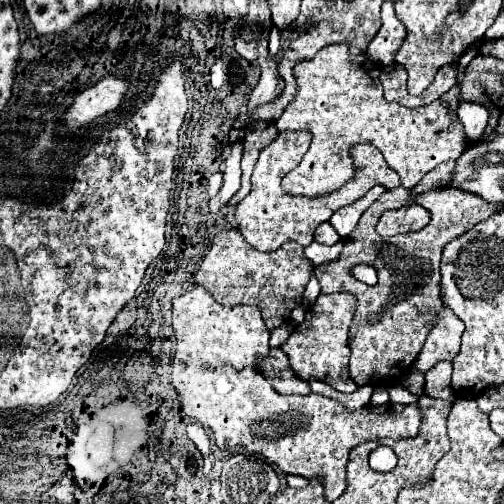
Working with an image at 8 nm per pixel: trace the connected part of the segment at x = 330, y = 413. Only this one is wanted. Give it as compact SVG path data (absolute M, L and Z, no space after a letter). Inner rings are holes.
M204 287L188 289L180 307L184 307L188 315L180 315L180 311L174 315L172 327L176 333L176 355L172 363L176 363L176 367L188 367L194 363L195 371L186 371L190 375L172 375L172 385L184 413L192 421L206 427L200 419L206 417L204 409L208 411L208 429L214 433L220 449L232 451L240 447L264 455L286 475L300 475L306 479L320 475L324 479L324 497L334 501L346 491L346 463L350 451L358 443L384 437L408 439L418 435L422 423L418 403L396 405L388 401L380 407L368 405L358 411L348 411L340 401L316 393L304 397L284 397L276 393L254 367L258 359L264 359L270 351L270 331L264 325L258 307L218 305Z

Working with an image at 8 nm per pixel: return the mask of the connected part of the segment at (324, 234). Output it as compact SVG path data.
M322 223L322 225L316 229L314 239L316 239L318 243L324 243L324 245L334 245L334 243L340 241L338 233L334 231L334 227L332 227L330 223Z

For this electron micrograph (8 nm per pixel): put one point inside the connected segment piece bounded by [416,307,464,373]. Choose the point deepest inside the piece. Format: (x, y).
(443, 343)

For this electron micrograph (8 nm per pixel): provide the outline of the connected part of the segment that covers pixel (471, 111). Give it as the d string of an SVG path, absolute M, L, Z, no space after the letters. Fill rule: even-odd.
M460 101L458 103L458 121L464 125L464 131L470 141L482 139L482 133L488 125L488 109L478 103Z

